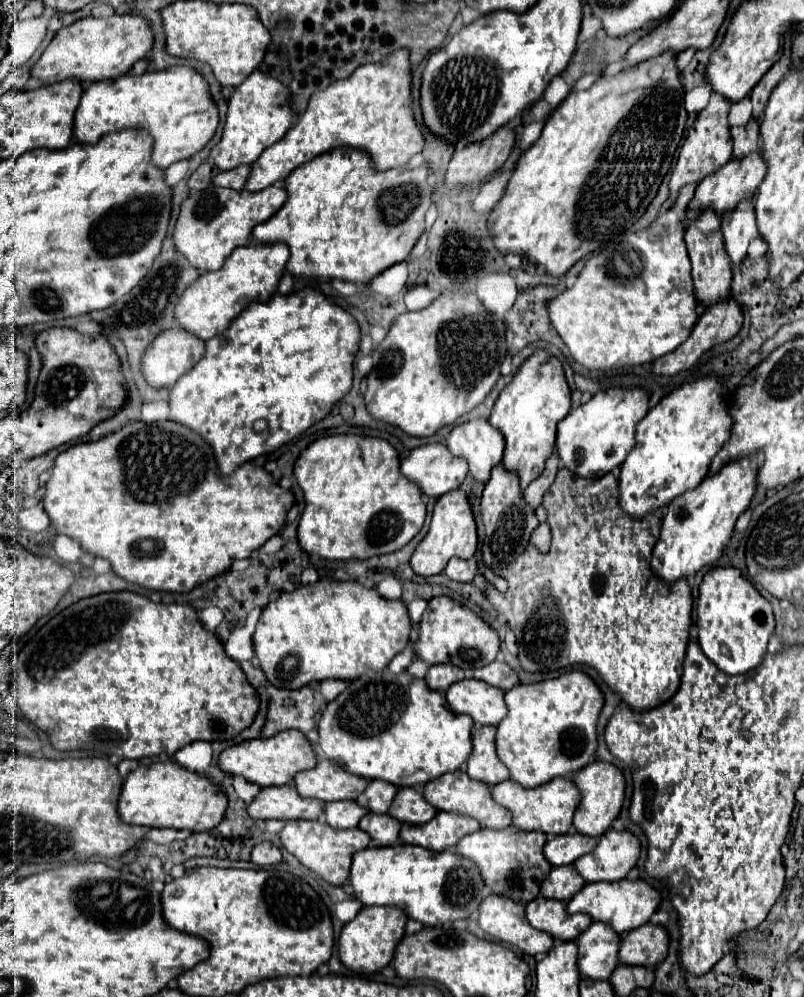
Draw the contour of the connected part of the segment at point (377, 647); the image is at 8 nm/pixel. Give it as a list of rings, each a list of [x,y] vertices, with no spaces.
[[[322,577],[312,585],[300,585],[290,593],[282,593],[276,601],[268,603],[254,631],[254,647],[260,667],[272,685],[300,689],[310,681],[356,679],[370,667],[374,671],[382,671],[394,655],[404,651],[406,643],[410,641],[410,629],[412,621],[404,601],[384,599],[374,587],[368,589],[358,581],[336,581],[332,577]]]

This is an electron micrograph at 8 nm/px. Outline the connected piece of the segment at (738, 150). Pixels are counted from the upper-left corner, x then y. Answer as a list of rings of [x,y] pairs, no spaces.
[[[750,119],[746,125],[732,127],[732,137],[734,137],[734,157],[744,157],[750,151],[758,149],[760,141],[760,121]]]

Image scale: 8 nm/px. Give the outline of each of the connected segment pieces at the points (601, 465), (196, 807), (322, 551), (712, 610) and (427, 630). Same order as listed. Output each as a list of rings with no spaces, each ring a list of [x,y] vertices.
[[[608,387],[606,391],[598,391],[588,403],[572,409],[558,423],[556,451],[562,467],[572,469],[580,477],[598,477],[622,465],[636,443],[636,425],[644,419],[648,407],[650,395],[642,387]]]
[[[174,759],[144,761],[134,769],[122,785],[118,813],[124,823],[146,827],[174,827],[188,831],[208,831],[216,827],[228,807],[228,797],[220,785],[214,785],[206,775],[192,773]]]
[[[358,433],[322,437],[300,453],[294,475],[306,499],[298,541],[312,557],[368,559],[392,553],[424,525],[426,503],[420,487],[402,475],[398,451],[386,439]]]
[[[714,567],[704,575],[704,581],[700,585],[700,597],[698,597],[698,641],[704,651],[704,655],[724,673],[728,675],[740,675],[752,671],[756,665],[760,665],[770,635],[774,633],[774,613],[772,605],[756,591],[756,587],[742,575],[736,567]]]
[[[434,597],[428,601],[428,609],[420,621],[420,637],[414,645],[414,653],[428,665],[452,663],[462,669],[480,669],[496,659],[500,651],[500,637],[490,623],[478,617],[474,611],[464,607],[452,597]]]

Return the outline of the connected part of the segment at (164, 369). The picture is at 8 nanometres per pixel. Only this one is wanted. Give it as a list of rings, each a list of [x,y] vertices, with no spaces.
[[[174,327],[156,337],[144,353],[142,369],[152,387],[172,387],[202,355],[204,341],[182,327]]]

